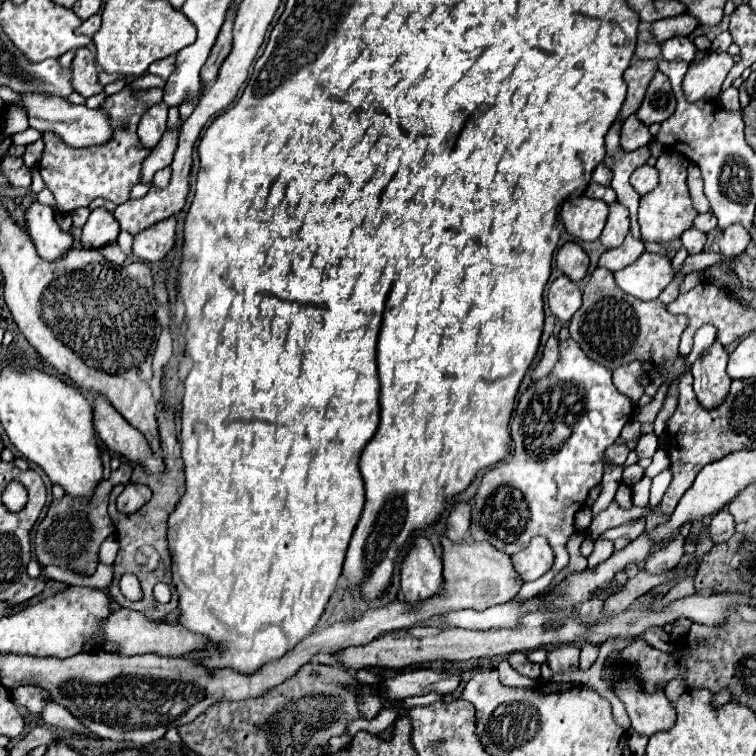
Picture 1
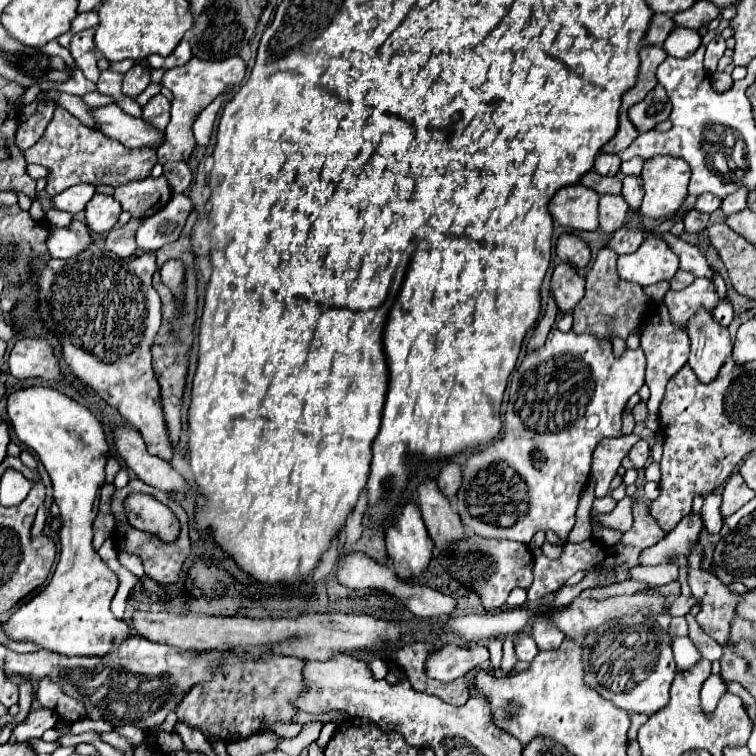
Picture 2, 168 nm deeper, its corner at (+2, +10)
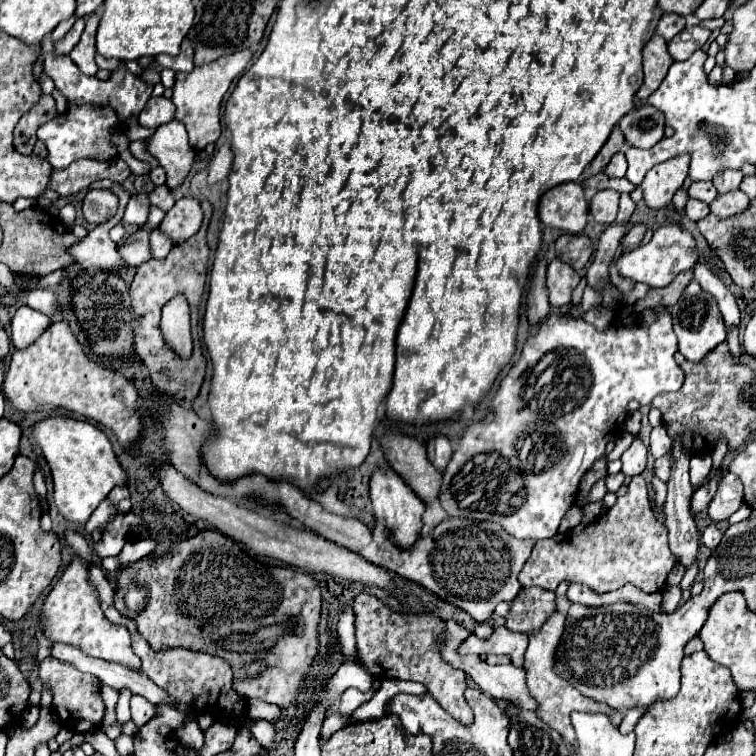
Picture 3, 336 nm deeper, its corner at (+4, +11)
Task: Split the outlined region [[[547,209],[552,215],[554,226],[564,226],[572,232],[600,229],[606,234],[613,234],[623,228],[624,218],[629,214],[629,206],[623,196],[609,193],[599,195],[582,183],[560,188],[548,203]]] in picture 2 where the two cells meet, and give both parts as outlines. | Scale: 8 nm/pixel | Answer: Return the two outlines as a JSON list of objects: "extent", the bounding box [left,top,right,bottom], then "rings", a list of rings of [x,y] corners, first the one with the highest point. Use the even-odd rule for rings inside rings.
[{"extent":[548,183,600,232],"rings":[[[582,183],[560,188],[548,203],[554,226],[567,227],[572,232],[593,231],[599,226],[600,195]]]},{"extent":[598,194,629,234],"rings":[[[601,194],[598,205],[598,229],[606,234],[623,228],[624,218],[629,214],[629,206],[624,201],[624,197],[615,194]]]}]

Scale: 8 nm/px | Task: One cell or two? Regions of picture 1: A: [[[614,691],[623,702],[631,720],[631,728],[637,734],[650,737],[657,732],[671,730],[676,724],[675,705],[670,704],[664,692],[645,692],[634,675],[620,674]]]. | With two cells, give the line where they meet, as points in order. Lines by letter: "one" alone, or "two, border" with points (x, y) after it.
A: one

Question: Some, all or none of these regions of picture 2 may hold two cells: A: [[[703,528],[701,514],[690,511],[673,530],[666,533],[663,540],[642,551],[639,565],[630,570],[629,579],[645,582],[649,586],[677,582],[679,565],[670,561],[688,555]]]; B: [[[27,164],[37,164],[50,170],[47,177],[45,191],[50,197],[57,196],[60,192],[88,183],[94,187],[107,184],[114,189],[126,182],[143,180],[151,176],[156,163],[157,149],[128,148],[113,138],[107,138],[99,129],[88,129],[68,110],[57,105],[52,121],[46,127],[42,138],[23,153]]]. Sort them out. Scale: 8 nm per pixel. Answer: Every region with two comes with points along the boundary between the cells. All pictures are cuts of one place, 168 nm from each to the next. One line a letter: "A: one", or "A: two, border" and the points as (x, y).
A: two, border (669, 562), (657, 563), (655, 565), (639, 565)
B: one

